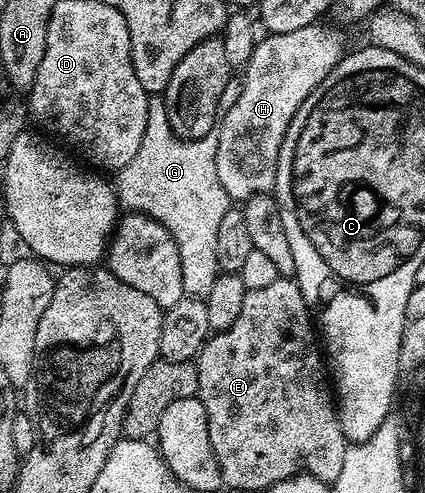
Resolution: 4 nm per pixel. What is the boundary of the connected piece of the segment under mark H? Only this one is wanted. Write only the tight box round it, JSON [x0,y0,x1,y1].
[215,24,347,200]

